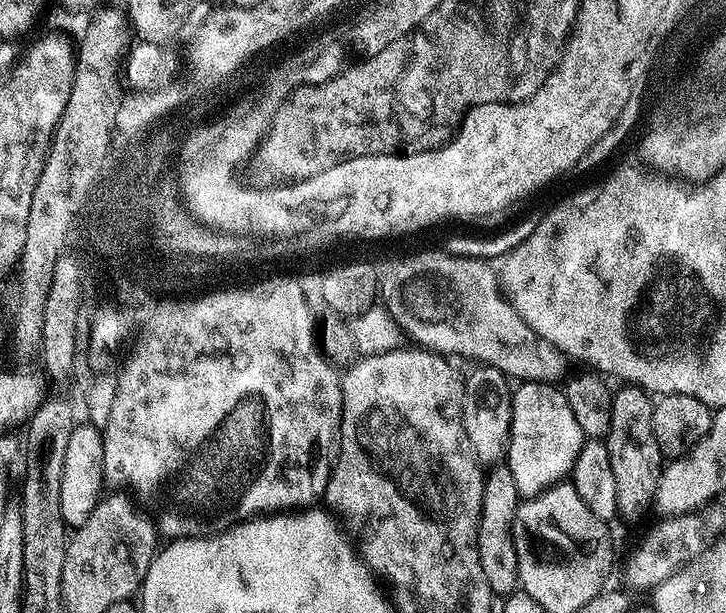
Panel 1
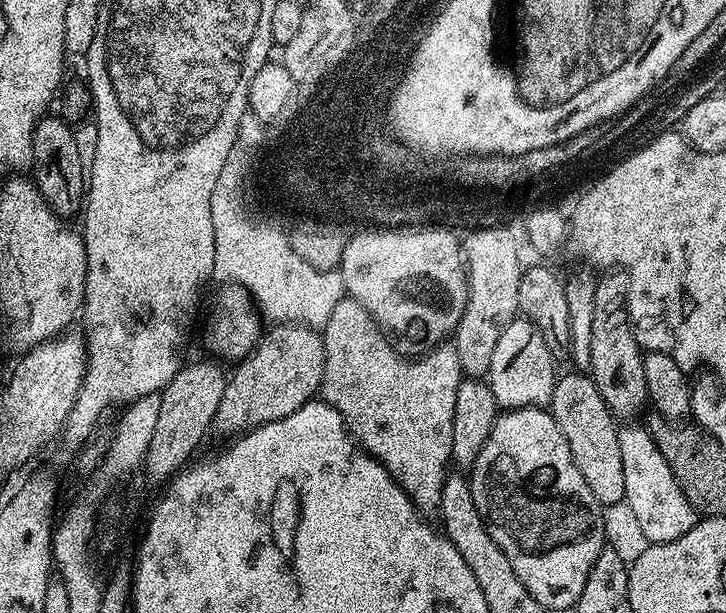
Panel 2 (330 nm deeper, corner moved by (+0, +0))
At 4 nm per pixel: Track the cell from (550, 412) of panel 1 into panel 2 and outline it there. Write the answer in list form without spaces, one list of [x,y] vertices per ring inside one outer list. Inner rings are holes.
[[[517,318],[507,324],[498,338],[498,346],[494,346],[494,358],[490,358],[486,377],[497,405],[504,410],[551,405],[558,379],[556,364],[552,360],[555,360],[554,353],[531,320]]]

